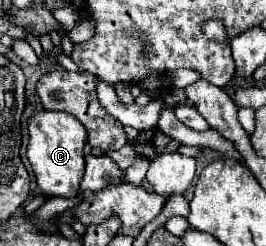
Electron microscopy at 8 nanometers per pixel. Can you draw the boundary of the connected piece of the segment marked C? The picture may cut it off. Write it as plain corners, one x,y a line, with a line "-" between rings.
43,110
29,118
27,160
31,162
37,186
45,196
71,198
77,192
79,180
85,172
85,160
83,160
85,142
87,142
87,132
83,124
75,116
69,116
67,112

